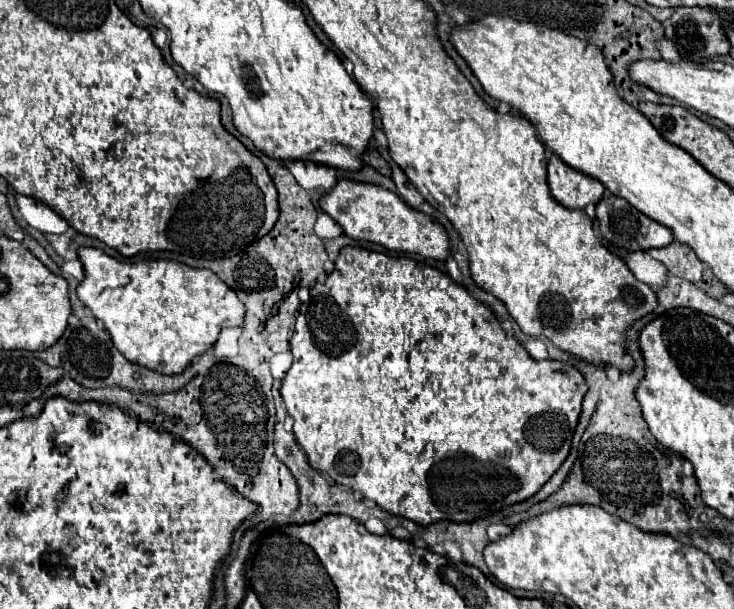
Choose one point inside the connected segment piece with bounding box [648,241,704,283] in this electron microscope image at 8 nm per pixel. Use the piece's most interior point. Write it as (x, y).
(680, 260)

